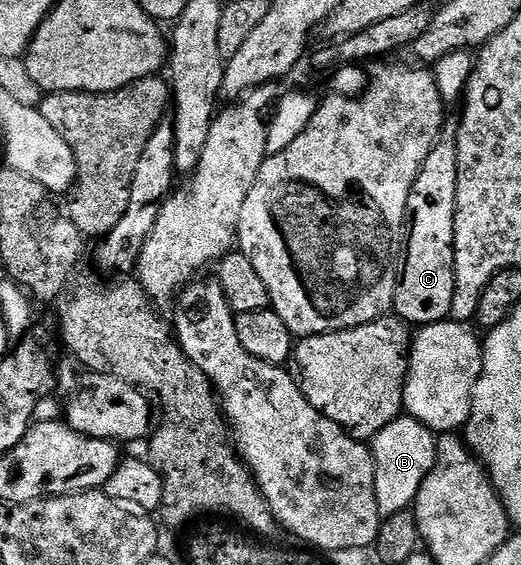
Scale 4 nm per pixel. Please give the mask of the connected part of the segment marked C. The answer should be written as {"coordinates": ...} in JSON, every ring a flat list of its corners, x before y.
{"coordinates":[[444,126,435,148,429,157,425,157,425,165,421,165,421,173,417,173,409,193,409,234,405,239,405,262,395,288,393,308,394,314,408,325,442,323,451,313,455,292,456,134,454,126]]}

